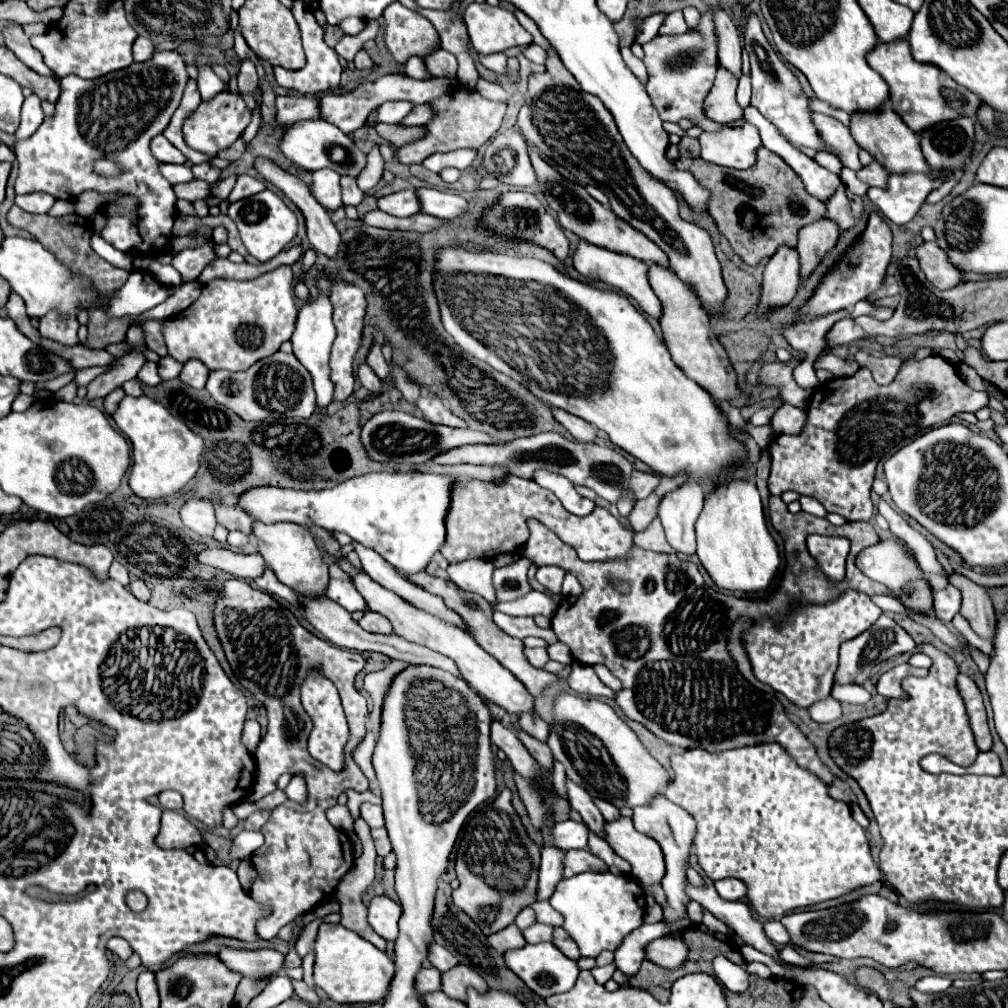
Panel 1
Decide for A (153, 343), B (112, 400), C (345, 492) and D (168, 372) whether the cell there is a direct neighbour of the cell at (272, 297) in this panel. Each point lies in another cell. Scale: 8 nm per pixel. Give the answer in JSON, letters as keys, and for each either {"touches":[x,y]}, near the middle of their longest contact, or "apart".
{"A":{"touches":[163,338]},"B":"apart","C":"apart","D":{"touches":[174,359]}}

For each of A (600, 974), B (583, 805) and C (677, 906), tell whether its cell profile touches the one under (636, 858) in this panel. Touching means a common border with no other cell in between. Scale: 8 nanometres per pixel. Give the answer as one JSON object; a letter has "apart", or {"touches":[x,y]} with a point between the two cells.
{"A":"apart","B":{"touches":[602,828]},"C":{"touches":[657,843]}}

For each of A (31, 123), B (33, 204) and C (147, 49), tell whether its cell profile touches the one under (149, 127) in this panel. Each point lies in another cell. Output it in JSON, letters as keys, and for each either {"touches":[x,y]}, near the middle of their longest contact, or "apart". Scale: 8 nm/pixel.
{"A":{"touches":[33,132]},"B":{"touches":[38,191]},"C":{"touches":[148,59]}}

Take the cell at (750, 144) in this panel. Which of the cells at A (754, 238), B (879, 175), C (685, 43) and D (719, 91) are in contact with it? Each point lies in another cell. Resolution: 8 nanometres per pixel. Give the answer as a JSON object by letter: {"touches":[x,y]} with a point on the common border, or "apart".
{"A":{"touches":[732,167]},"B":"apart","C":{"touches":[713,131]},"D":{"touches":[732,122]}}

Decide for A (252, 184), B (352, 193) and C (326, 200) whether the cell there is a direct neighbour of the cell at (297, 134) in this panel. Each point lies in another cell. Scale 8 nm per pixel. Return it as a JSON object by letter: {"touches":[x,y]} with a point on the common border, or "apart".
{"A":"apart","B":{"touches":[349,175]},"C":{"touches":[330,168]}}

